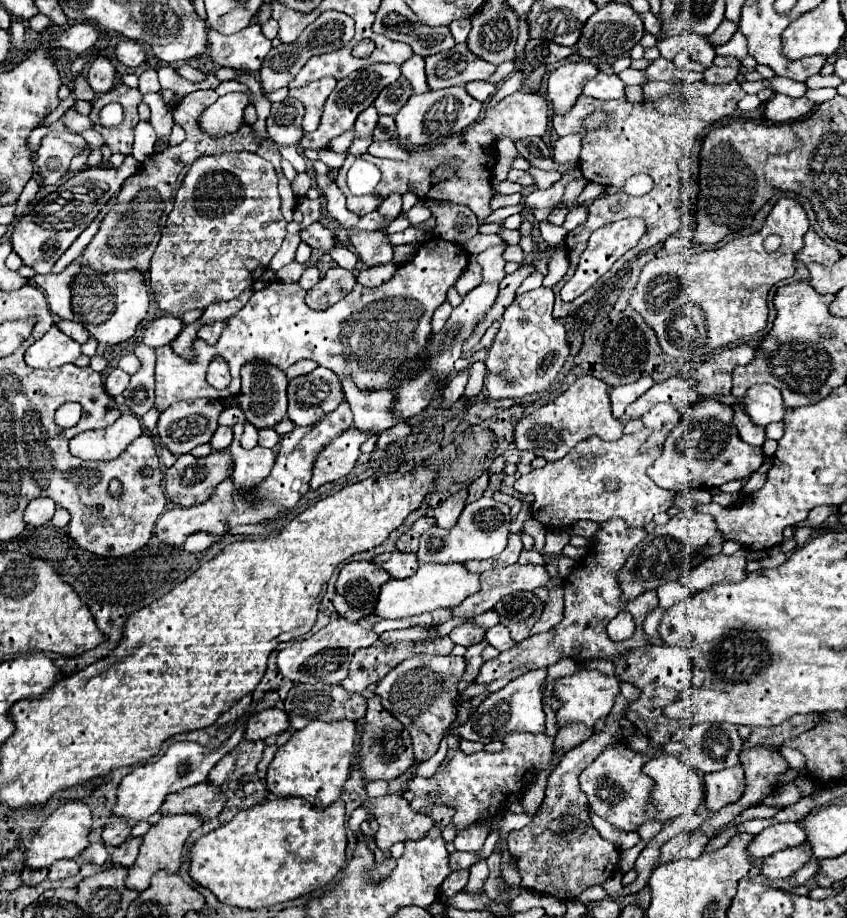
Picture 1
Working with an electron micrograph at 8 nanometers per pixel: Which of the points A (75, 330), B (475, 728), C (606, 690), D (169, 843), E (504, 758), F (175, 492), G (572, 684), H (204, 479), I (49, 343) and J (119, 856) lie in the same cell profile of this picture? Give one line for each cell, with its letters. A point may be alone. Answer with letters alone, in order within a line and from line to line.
A
B
C G
D
E
F H
I
J

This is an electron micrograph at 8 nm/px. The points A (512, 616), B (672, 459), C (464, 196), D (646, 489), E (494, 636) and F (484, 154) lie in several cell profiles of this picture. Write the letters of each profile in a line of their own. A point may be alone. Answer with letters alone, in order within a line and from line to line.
A
B
C F
D
E

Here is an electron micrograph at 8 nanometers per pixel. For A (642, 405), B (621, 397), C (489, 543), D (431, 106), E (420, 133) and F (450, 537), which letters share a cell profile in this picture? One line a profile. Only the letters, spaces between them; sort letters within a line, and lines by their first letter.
A
B
C F
D E

